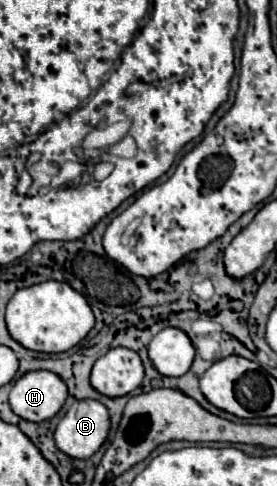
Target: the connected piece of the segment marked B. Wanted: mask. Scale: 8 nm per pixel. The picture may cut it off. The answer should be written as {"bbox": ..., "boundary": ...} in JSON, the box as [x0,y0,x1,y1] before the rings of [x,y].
{"bbox":[56,400,110,458],"boundary":[[[76,400],[58,422],[56,446],[72,458],[90,458],[107,441],[110,430],[108,408],[98,400]]]}

